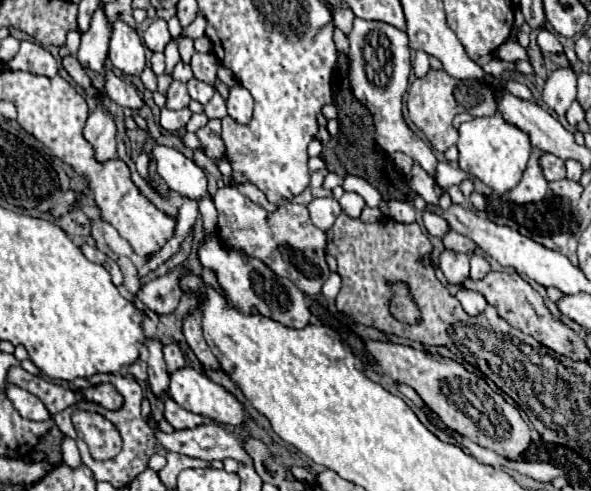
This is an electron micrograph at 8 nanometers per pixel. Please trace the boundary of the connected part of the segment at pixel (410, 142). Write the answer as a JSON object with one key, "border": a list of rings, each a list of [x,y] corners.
{"border":[[[355,18],[353,30],[349,34],[349,44],[351,44],[351,50],[349,50],[351,88],[355,98],[363,106],[367,106],[369,112],[373,114],[373,122],[377,128],[375,132],[377,148],[385,154],[403,152],[411,156],[435,180],[437,158],[433,150],[419,136],[413,134],[413,130],[405,124],[401,114],[401,102],[407,90],[409,72],[411,72],[411,64],[409,64],[411,48],[409,48],[407,34],[385,22],[369,22],[369,20]]]}

